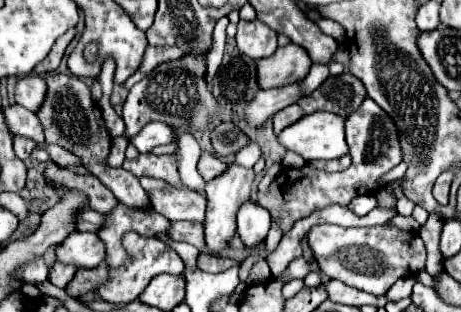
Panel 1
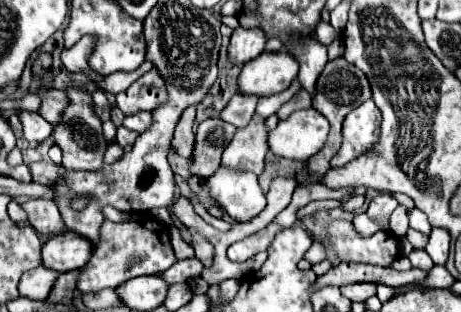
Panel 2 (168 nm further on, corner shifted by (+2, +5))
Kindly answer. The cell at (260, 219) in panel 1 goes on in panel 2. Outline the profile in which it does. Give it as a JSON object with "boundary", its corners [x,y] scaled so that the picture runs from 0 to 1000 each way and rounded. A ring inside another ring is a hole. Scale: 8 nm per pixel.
{"boundary":[[[479,532],[453,571],[453,615],[510,712],[544,712],[579,660],[575,622],[549,551]]]}

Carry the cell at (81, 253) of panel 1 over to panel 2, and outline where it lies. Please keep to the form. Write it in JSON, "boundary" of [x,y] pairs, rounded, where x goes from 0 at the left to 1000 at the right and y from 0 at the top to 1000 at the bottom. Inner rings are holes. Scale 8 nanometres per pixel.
{"boundary":[[[132,744],[93,782],[89,846],[119,872],[150,872],[180,859],[202,814],[202,782],[163,744]]]}

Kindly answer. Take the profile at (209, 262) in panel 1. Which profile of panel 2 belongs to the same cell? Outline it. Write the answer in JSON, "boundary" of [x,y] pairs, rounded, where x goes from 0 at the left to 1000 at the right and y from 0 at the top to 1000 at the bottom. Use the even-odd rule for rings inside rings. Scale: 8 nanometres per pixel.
{"boundary":[[[423,824],[395,837],[384,837],[371,859],[343,878],[354,897],[367,910],[397,907],[412,888],[430,888],[436,881],[443,853]]]}

